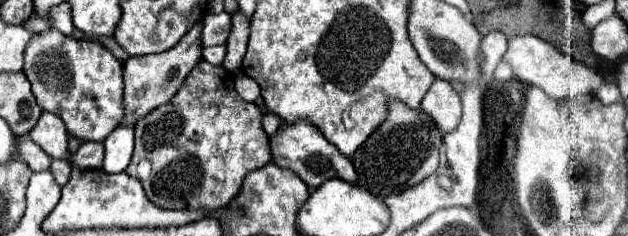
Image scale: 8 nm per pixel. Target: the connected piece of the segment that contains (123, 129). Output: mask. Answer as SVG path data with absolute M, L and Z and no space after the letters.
M129 124L129 126L119 126L107 136L107 140L103 142L105 146L103 170L105 172L113 172L113 174L125 172L131 160L131 152L133 152L133 134L135 134L135 126Z

